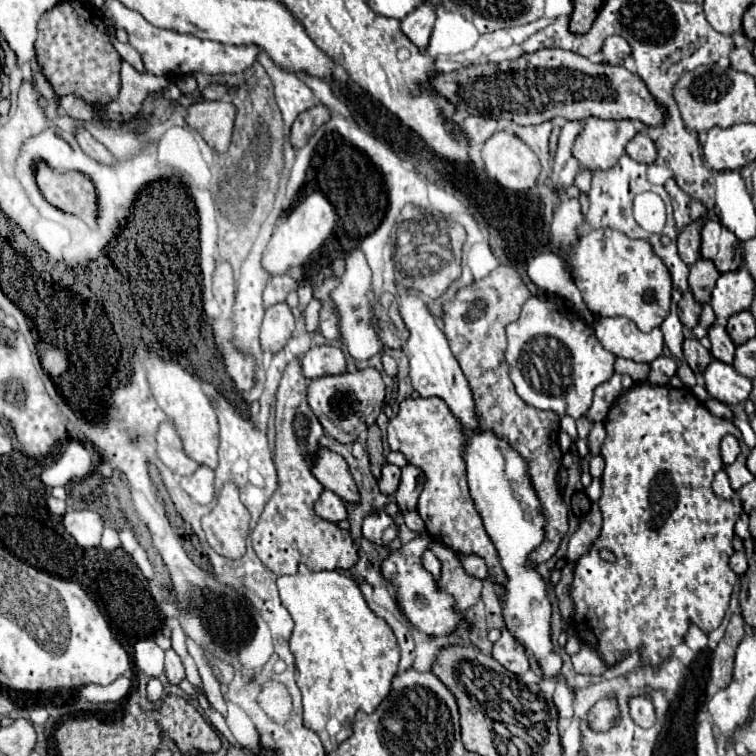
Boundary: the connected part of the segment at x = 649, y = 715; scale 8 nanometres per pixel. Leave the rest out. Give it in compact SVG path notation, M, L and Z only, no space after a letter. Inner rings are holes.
M634 695L634 697L630 697L628 705L630 705L630 717L634 719L636 725L640 725L644 729L654 725L656 713L654 713L654 705L652 705L652 701L648 697Z

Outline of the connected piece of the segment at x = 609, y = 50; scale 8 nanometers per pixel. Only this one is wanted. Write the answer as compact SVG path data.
M612 35L604 41L604 61L610 65L622 65L624 59L630 55L630 45L620 35Z

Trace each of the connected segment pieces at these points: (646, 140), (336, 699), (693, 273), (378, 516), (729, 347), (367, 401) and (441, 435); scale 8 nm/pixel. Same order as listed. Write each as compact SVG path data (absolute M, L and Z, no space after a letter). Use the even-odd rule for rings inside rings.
M638 131L638 133L634 135L634 139L626 145L626 153L628 153L634 161L646 163L646 165L654 163L656 157L658 157L658 149L654 147L654 141L652 141L646 133L642 133L642 131Z
M306 565L298 567L296 575L282 575L276 581L280 591L280 601L290 611L294 619L294 631L290 637L290 651L296 657L298 669L298 687L302 691L302 705L304 705L304 725L314 729L322 743L326 755L330 755L344 739L352 735L352 721L358 709L372 713L380 701L390 693L392 679L398 673L398 645L392 629L388 623L378 617L366 603L358 583L344 573L338 571L310 571ZM330 719L338 719L342 729L332 741L326 731L326 723Z
M698 259L692 267L690 267L690 291L694 293L694 299L698 303L708 303L710 301L710 291L714 289L714 283L718 281L718 269L714 267L712 261L708 259Z
M378 511L378 513L372 513L364 519L364 525L362 525L362 535L366 539L370 539L372 543L378 543L378 545L388 545L390 541L396 539L398 535L398 527L396 527L396 521L384 513L384 511Z
M714 325L714 327L710 329L708 337L710 337L710 343L712 343L712 349L710 349L710 351L712 351L714 359L730 365L730 363L734 361L734 351L736 351L736 347L734 347L732 339L728 337L726 329L724 329L722 325Z
M362 369L314 379L308 385L308 403L330 437L340 443L352 443L376 421L384 403L384 393L384 381L380 373L376 369Z
M418 397L418 399L404 399L400 403L400 411L396 417L390 419L388 425L388 443L394 451L402 451L406 461L414 463L424 471L426 485L418 499L418 513L422 521L426 523L428 535L444 543L446 547L454 549L460 555L478 555L486 561L488 573L492 583L502 585L506 581L506 575L500 567L498 553L490 541L490 537L484 531L482 519L478 511L474 509L474 503L468 493L466 483L466 469L462 459L462 447L464 437L458 421L454 421L454 415L446 405L440 405L438 397Z

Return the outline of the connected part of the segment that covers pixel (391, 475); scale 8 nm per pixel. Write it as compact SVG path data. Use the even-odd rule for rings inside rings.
M384 463L382 467L382 477L380 477L380 491L390 495L398 489L398 483L400 483L400 467L398 465L392 465L392 463Z

